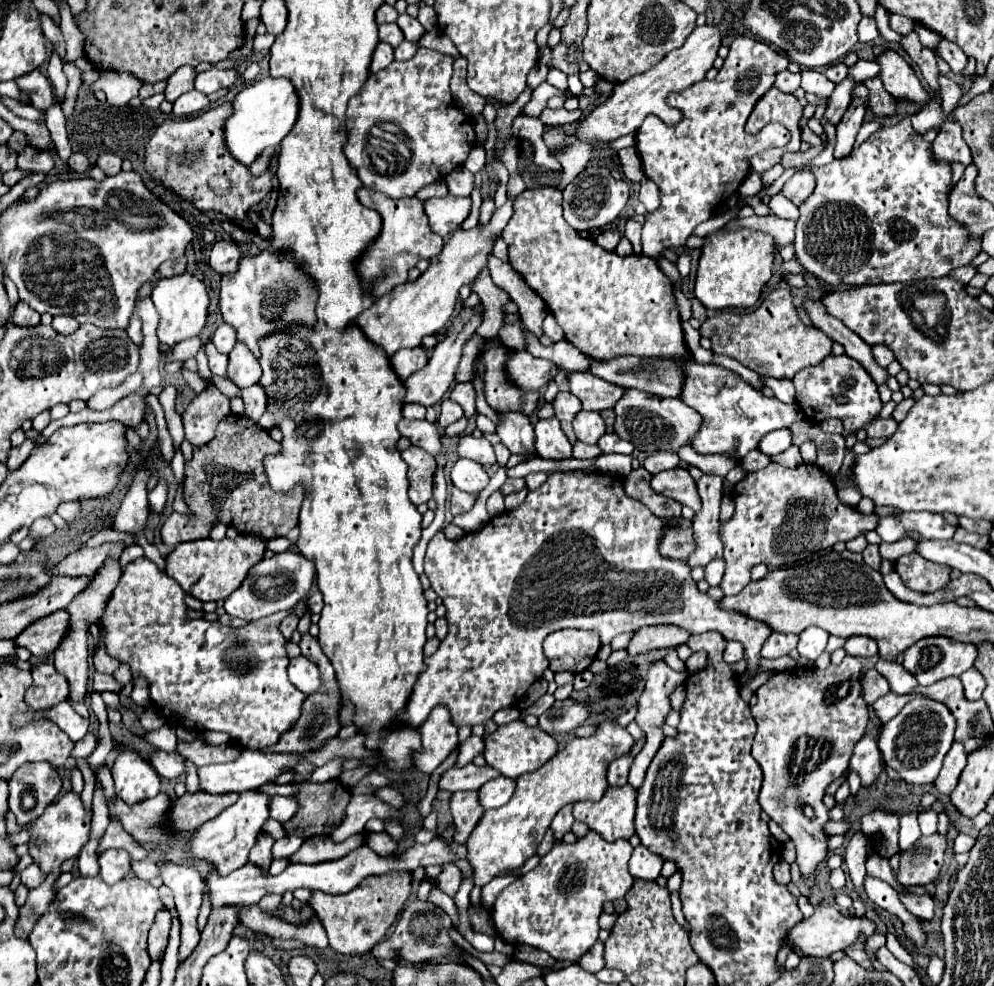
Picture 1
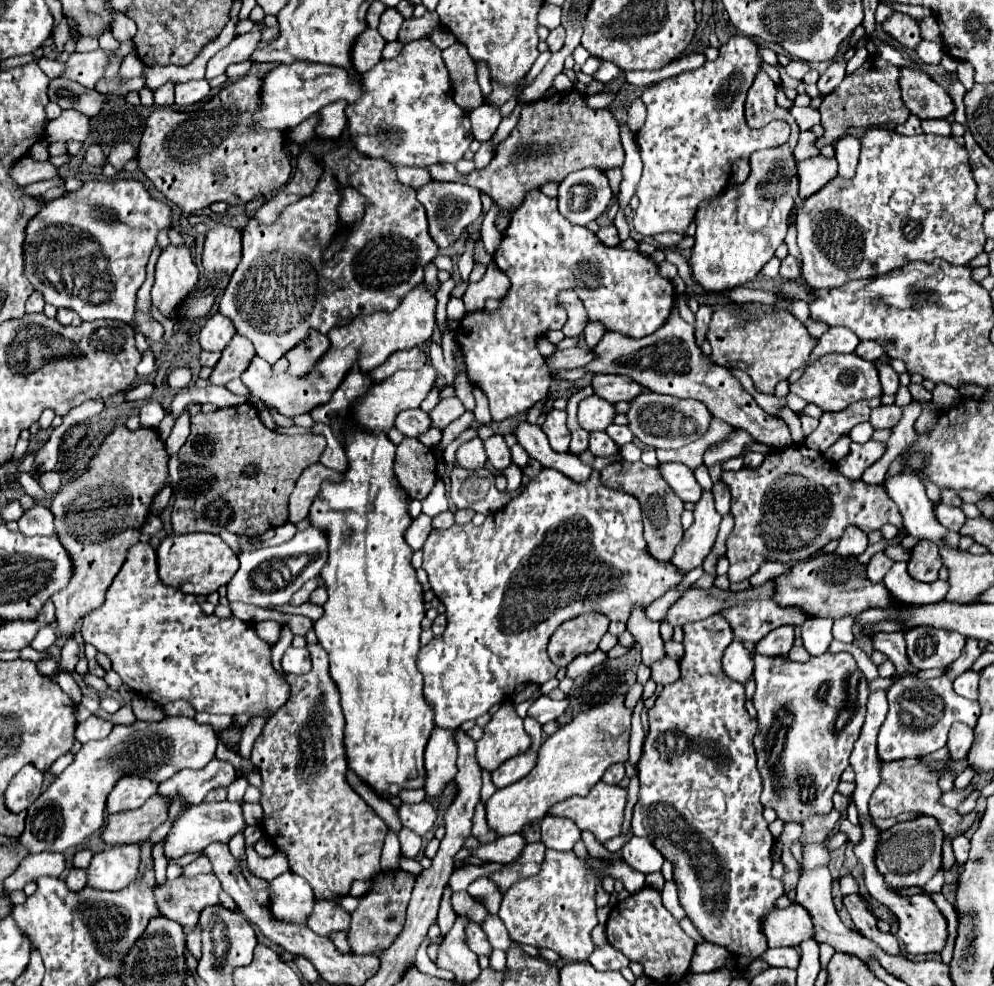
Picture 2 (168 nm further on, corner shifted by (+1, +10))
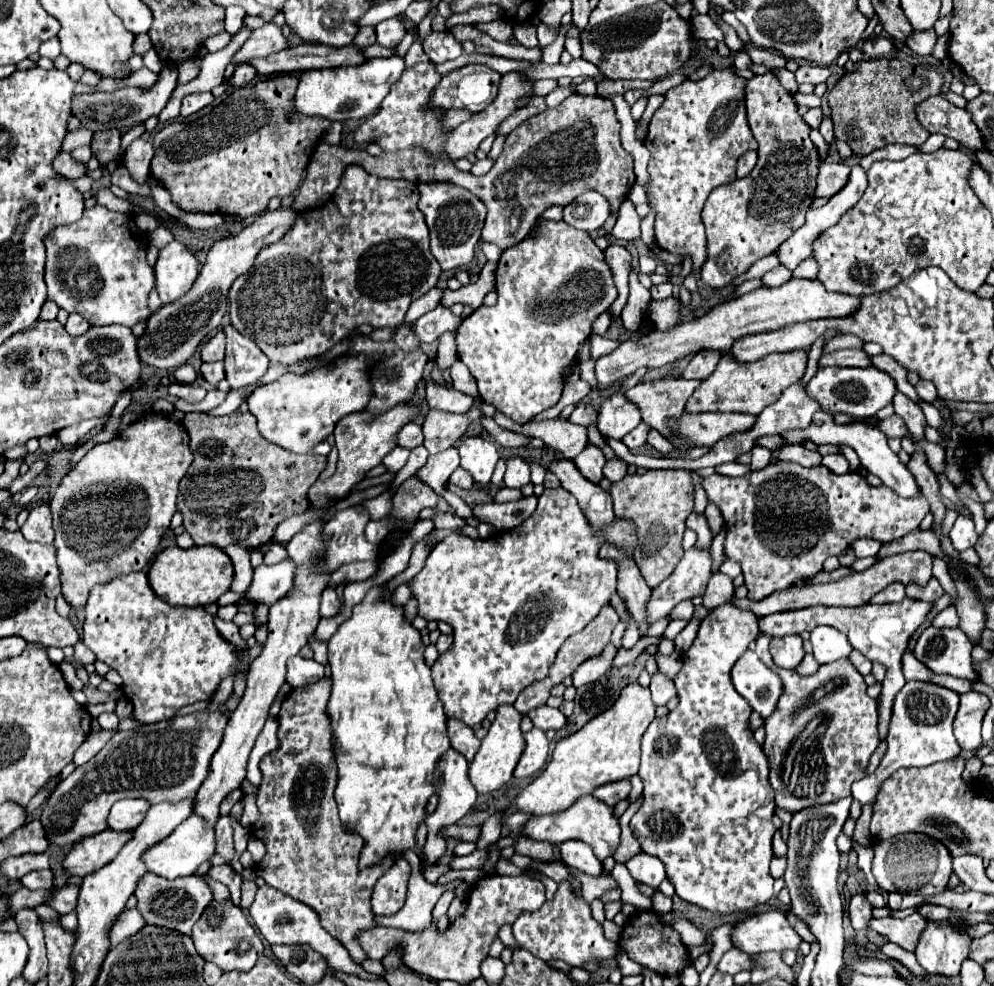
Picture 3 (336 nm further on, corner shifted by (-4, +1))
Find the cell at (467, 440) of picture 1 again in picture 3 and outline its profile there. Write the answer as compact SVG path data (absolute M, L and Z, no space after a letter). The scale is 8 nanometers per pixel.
M512 457L506 461L506 475L504 485L520 489L522 485L530 483L530 467L522 457Z

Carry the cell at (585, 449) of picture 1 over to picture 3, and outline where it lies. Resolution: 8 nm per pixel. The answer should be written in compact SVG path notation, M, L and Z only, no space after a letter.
M612 457L604 465L604 477L610 479L610 481L618 481L618 479L622 479L626 475L626 469L628 469L626 461L622 461L618 457Z

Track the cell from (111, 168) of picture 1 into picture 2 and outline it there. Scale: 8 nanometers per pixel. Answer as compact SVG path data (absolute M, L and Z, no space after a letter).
M121 142L121 144L113 146L113 150L111 150L111 154L109 154L109 164L111 164L113 168L117 168L117 170L123 170L125 164L127 164L129 160L133 160L135 156L137 156L135 146L129 144L129 142Z

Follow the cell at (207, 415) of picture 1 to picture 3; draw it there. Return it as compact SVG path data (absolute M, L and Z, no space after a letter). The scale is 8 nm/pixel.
M232 325L224 327L226 333L226 359L224 371L226 381L232 389L248 387L260 381L268 371L268 357L260 351L260 347L242 337Z

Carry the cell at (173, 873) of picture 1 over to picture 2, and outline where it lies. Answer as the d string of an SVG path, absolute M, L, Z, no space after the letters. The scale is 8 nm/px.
M201 856L201 858L197 858L195 862L191 862L189 866L185 866L185 872L183 874L187 874L187 876L197 876L197 874L209 874L211 872L211 862L209 862L209 858L207 856Z

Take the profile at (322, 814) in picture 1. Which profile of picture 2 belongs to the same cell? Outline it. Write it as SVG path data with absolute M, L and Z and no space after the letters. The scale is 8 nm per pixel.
M313 644L313 646L307 646L309 652L311 652L311 660L313 660L313 668L311 672L303 674L303 676L289 676L287 674L287 684L289 684L289 700L279 708L279 712L275 712L273 718L269 718L269 722L265 724L263 728L263 734L255 740L255 746L253 746L253 754L251 754L251 762L253 766L259 768L261 772L261 778L263 778L263 786L261 786L261 806L263 806L263 820L261 820L261 830L271 838L273 846L277 852L283 852L289 860L289 868L293 874L305 878L313 892L315 892L315 898L317 900L329 900L333 902L335 906L339 906L339 898L341 896L347 896L349 890L351 890L351 884L355 880L369 880L373 878L375 874L381 872L379 868L379 858L381 858L381 850L383 850L383 840L387 836L387 824L375 814L375 810L349 786L347 778L345 778L345 772L347 772L347 762L345 762L345 746L343 746L343 714L341 714L341 706L339 706L339 692L335 690L335 682L331 682L331 676L329 676L329 658L327 658L327 652L319 646L319 644Z

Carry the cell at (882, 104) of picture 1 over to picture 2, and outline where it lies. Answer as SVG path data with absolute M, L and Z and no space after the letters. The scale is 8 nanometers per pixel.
M873 54L869 56L855 72L847 74L845 80L829 94L825 96L819 112L821 112L821 124L825 128L823 138L817 140L817 146L823 148L827 144L833 144L837 138L845 136L849 128L869 128L869 126L897 126L905 124L909 118L909 110L905 108L901 100L901 88L899 88L899 68L891 62L883 60L881 56Z

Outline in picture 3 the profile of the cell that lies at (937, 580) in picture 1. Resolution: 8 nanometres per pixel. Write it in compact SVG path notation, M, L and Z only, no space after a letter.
M932 577L924 587L914 587L914 583L908 583L908 587L906 587L908 597L922 599L922 601L936 601L942 593L944 593L944 589L936 577Z

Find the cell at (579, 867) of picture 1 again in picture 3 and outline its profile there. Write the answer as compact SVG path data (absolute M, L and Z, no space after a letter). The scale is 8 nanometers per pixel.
M568 879L560 881L558 891L552 901L546 901L538 911L520 913L520 917L512 925L516 945L528 949L542 961L562 959L568 965L584 965L594 961L606 961L616 957L616 943L604 937L602 925L592 917L590 905L584 901L582 895L572 891L572 883Z

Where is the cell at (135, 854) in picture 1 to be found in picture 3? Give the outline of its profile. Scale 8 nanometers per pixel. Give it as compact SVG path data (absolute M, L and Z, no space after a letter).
M66 885L62 889L52 889L46 905L56 909L60 915L66 915L68 911L72 911L76 907L76 899L78 899L78 887Z

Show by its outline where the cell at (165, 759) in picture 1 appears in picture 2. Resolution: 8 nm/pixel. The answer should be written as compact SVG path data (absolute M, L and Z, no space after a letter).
M165 716L161 722L135 720L129 726L115 726L103 740L87 742L73 762L51 786L27 808L27 826L19 836L31 852L63 852L93 836L103 826L105 798L123 776L165 782L183 768L203 768L215 758L217 738L209 724L197 724L187 716Z

